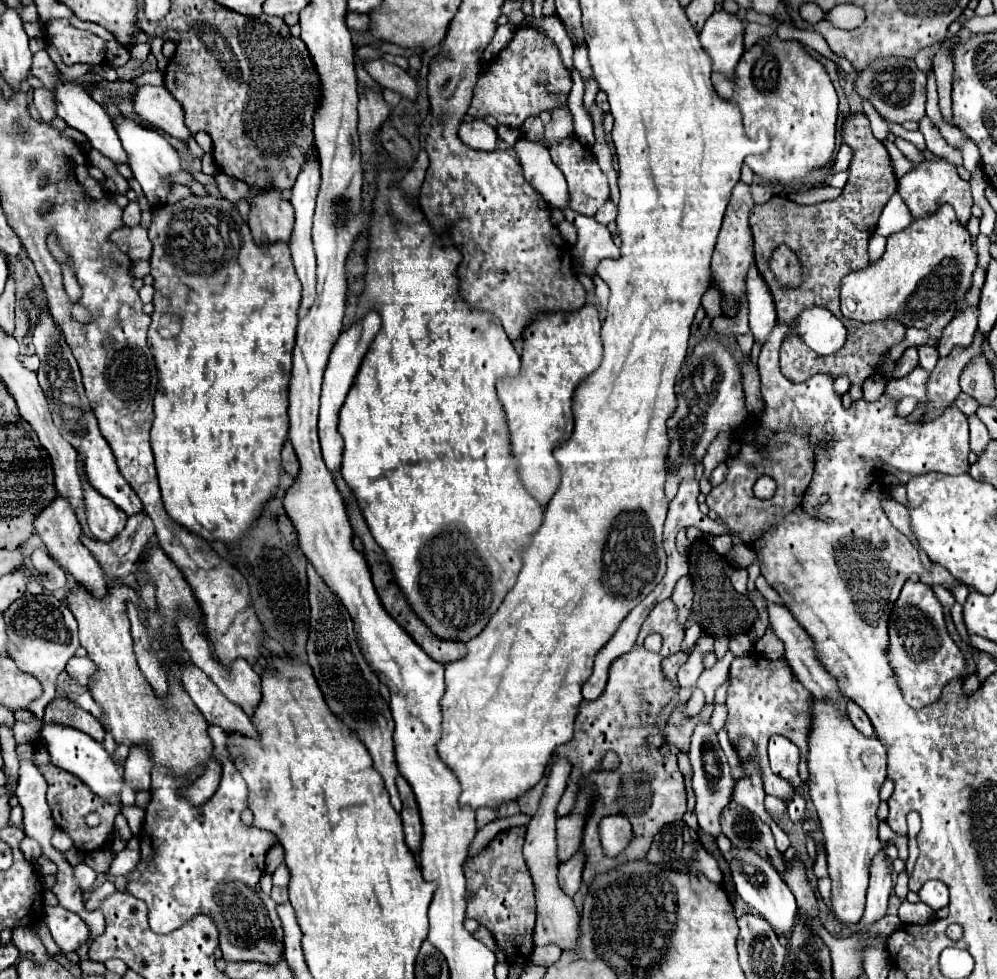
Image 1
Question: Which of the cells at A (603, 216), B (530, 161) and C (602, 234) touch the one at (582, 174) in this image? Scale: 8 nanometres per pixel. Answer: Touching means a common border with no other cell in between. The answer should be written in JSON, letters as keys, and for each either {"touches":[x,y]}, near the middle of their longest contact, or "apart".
{"A":{"touches":[600,207]},"B":{"touches":[561,173]},"C":{"touches":[580,213]}}

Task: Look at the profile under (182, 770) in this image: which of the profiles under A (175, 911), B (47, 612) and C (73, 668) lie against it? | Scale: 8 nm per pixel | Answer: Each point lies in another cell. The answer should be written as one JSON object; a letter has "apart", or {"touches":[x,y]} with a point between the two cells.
{"A":{"touches":[176,781]},"B":{"touches":[76,623]},"C":{"touches":[96,669]}}

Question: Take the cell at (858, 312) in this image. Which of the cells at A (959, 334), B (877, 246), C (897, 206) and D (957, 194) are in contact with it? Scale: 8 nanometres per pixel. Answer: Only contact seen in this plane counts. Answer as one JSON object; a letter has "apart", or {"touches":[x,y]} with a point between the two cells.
{"A":{"touches":[966,295]},"B":{"touches":[883,252]},"C":{"touches":[901,229]},"D":{"touches":[950,206]}}

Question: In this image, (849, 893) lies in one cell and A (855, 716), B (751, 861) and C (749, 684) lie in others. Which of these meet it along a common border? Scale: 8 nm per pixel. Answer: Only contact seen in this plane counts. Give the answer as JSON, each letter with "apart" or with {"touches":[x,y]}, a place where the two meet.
{"A":{"touches":[858,729]},"B":"apart","C":{"touches":[808,741]}}

